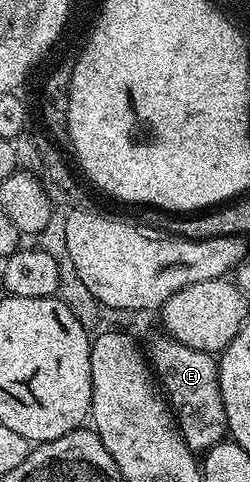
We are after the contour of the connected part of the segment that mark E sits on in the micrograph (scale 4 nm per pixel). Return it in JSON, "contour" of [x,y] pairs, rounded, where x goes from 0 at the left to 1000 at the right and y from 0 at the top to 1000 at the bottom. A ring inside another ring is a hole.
{"contour":[[[612,695],[608,716],[584,722],[604,768],[640,805],[668,815],[664,828],[684,840],[704,882],[736,902],[752,932],[788,942],[836,938],[856,923],[900,911],[912,894],[904,842],[888,842],[880,815],[880,766],[868,741],[844,730],[728,718],[728,710],[712,710],[692,697],[636,695]]]}

